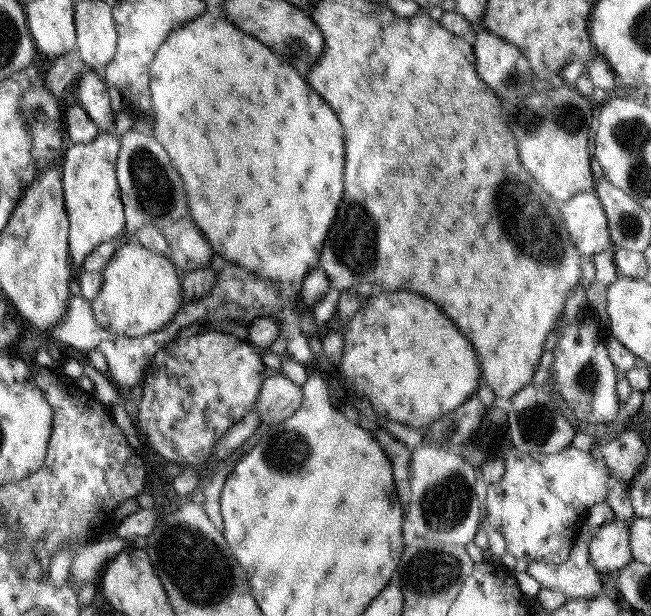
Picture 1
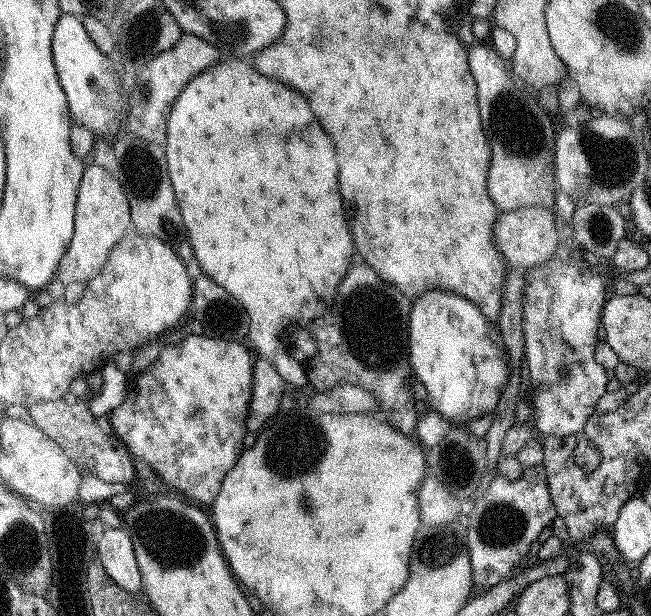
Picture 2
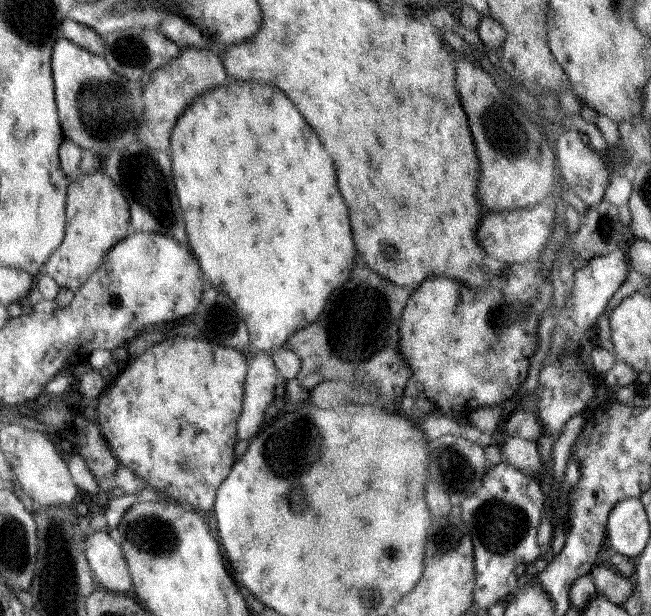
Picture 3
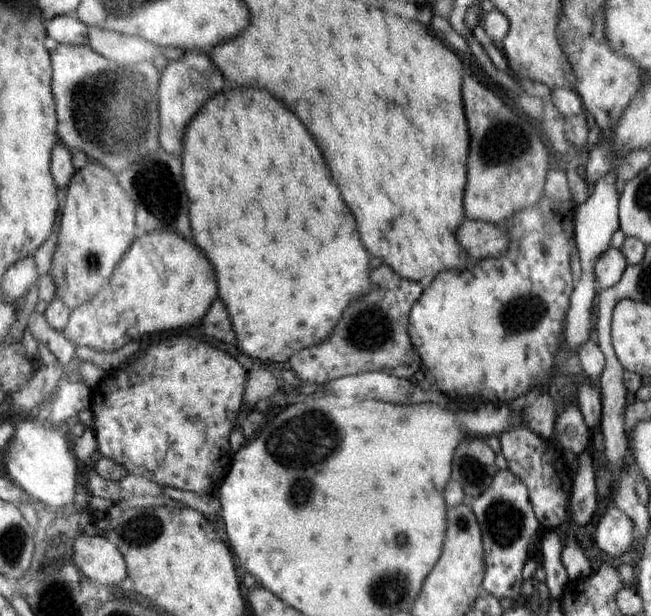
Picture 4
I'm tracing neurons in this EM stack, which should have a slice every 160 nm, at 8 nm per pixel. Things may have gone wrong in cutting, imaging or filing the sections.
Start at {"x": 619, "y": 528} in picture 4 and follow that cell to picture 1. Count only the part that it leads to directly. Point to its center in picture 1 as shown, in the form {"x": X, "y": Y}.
{"x": 650, "y": 543}

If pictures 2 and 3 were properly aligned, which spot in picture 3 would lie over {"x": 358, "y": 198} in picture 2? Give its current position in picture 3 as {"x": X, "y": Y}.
{"x": 359, "y": 201}

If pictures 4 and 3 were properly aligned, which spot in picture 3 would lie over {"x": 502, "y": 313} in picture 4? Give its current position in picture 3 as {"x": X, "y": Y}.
{"x": 500, "y": 312}

